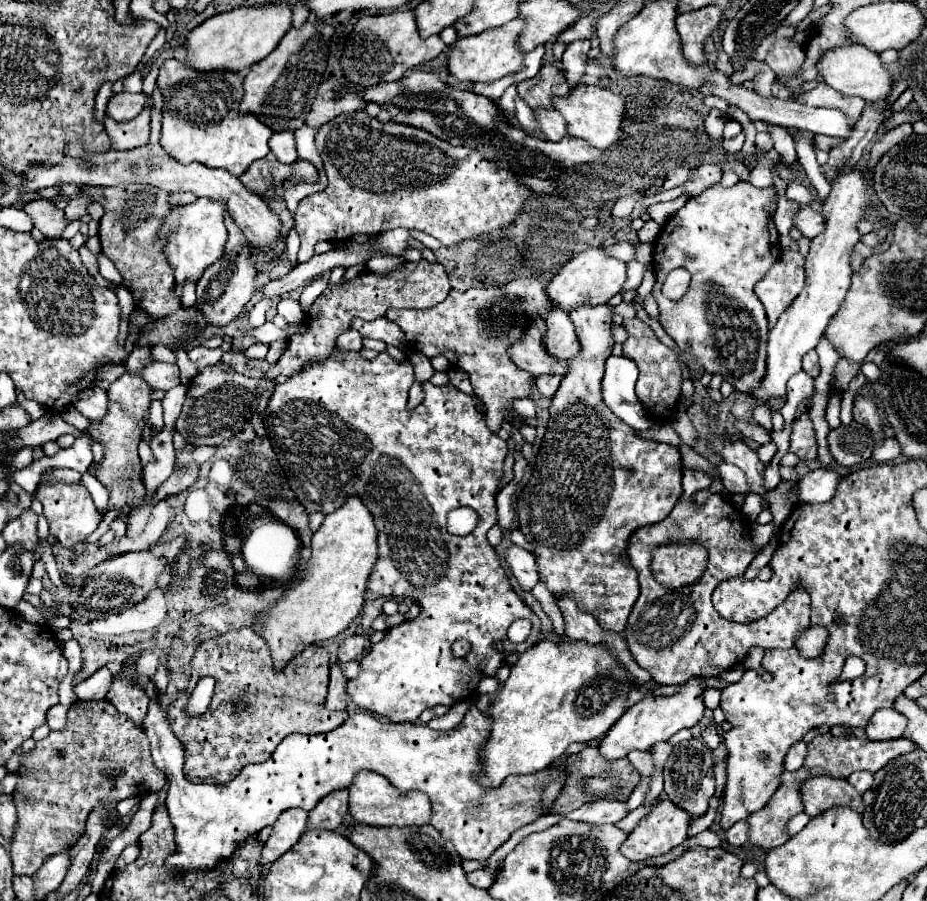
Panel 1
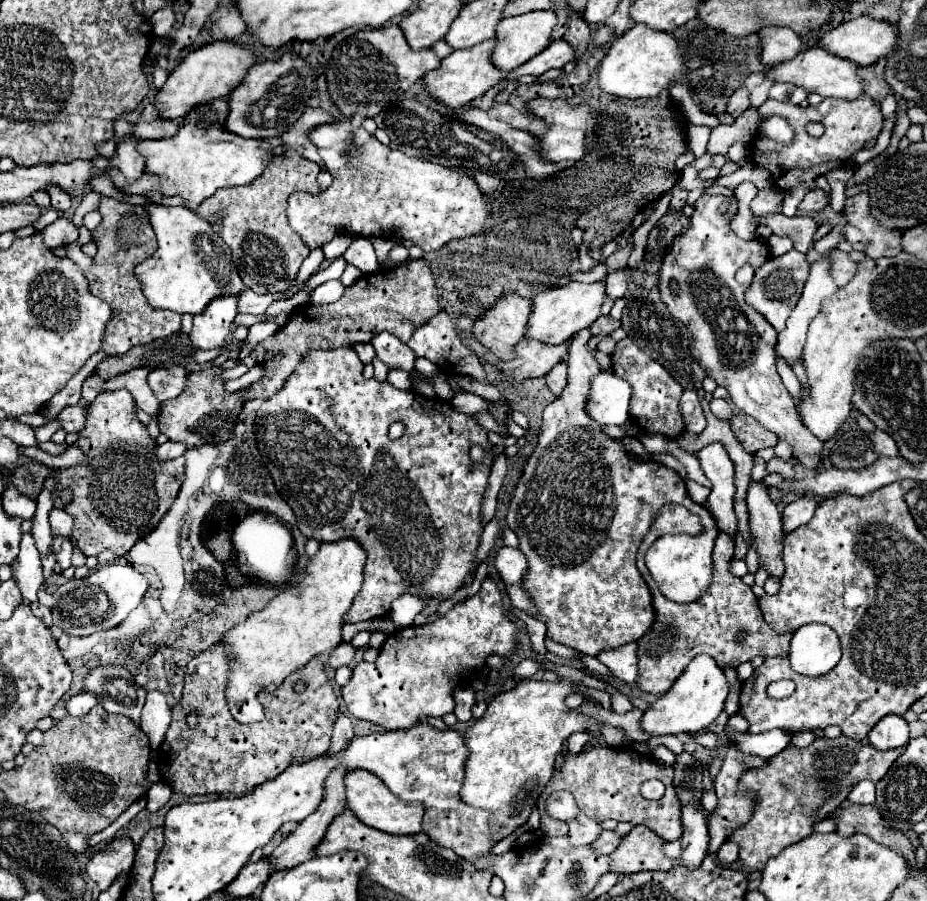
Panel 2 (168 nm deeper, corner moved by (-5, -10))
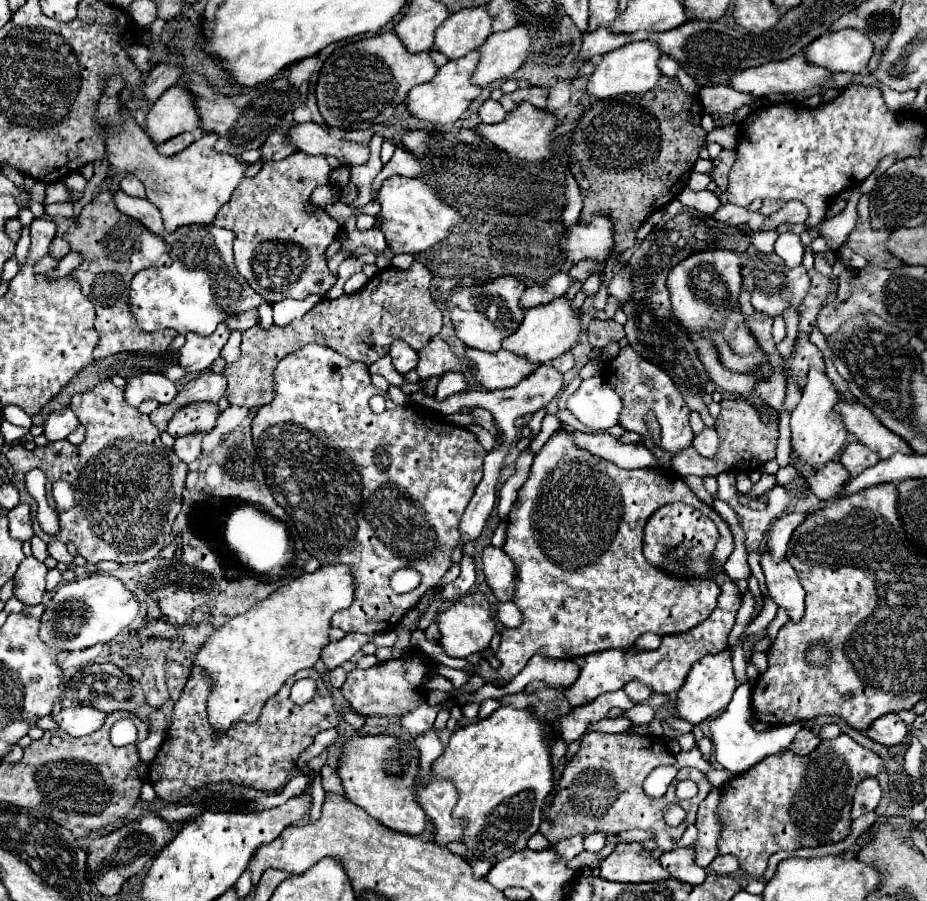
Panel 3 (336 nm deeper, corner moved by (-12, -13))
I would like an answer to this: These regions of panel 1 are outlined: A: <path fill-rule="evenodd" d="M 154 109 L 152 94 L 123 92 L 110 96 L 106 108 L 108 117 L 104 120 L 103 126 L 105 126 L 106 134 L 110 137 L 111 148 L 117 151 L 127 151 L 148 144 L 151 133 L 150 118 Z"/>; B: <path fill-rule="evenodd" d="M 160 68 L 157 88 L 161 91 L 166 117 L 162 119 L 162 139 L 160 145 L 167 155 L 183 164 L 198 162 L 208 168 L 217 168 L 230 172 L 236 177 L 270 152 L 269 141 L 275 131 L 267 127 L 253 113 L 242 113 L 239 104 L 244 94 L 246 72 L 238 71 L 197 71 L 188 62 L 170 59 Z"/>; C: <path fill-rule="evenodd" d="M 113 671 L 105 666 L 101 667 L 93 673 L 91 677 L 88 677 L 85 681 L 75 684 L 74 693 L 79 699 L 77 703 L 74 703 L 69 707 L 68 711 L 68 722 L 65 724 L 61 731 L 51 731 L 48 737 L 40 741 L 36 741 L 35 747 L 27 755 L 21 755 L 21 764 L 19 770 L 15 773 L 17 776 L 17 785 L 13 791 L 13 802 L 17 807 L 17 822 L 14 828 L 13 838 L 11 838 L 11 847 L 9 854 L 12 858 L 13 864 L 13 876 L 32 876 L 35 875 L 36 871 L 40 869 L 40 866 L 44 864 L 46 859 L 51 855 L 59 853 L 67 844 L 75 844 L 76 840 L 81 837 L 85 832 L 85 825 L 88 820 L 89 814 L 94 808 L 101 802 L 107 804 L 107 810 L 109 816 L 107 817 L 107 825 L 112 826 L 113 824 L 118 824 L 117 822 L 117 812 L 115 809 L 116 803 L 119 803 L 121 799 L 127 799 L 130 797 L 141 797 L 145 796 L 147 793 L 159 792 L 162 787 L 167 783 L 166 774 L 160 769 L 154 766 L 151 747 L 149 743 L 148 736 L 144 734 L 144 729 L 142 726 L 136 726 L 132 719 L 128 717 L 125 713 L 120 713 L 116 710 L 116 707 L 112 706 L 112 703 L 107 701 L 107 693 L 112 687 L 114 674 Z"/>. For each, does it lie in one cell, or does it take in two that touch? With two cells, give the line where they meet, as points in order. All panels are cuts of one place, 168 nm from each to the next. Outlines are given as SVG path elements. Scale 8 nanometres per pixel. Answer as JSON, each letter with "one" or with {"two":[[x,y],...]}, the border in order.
{"A":{"two":[[146,95],[146,105],[127,122],[115,123],[107,118]]},"B":"one","C":{"two":[[106,699],[92,699],[79,700]]}}

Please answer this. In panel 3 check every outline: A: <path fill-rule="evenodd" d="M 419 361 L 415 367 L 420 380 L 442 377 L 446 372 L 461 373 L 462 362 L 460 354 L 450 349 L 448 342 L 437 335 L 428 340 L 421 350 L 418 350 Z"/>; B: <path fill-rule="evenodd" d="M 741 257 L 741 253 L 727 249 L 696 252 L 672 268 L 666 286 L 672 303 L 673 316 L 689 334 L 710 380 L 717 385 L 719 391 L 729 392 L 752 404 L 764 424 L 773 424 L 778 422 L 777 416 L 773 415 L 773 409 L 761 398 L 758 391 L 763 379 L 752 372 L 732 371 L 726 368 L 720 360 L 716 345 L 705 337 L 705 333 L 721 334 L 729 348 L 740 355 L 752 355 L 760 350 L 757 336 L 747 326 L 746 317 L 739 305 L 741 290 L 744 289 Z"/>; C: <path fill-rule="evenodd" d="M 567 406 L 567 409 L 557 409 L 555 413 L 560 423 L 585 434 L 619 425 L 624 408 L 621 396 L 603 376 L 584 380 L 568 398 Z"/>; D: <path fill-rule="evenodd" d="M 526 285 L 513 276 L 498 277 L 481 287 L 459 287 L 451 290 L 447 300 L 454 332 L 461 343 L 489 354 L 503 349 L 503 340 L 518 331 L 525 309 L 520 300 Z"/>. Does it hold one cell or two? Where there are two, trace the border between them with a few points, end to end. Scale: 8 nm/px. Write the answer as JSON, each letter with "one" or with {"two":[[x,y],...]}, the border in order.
{"A":"one","B":"one","C":{"two":[[566,409],[569,409],[585,425],[595,431]]},"D":"one"}

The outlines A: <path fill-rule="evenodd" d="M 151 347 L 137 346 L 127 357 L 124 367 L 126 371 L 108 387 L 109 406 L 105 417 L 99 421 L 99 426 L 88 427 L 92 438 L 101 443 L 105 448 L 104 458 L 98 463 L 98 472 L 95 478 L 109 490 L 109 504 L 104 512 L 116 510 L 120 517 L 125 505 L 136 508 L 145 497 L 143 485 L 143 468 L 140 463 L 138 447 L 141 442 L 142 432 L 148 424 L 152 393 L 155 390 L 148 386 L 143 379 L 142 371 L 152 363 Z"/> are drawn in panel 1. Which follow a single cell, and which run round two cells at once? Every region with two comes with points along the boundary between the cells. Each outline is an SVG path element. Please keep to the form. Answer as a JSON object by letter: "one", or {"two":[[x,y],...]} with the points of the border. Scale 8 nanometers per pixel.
{"A":"one"}

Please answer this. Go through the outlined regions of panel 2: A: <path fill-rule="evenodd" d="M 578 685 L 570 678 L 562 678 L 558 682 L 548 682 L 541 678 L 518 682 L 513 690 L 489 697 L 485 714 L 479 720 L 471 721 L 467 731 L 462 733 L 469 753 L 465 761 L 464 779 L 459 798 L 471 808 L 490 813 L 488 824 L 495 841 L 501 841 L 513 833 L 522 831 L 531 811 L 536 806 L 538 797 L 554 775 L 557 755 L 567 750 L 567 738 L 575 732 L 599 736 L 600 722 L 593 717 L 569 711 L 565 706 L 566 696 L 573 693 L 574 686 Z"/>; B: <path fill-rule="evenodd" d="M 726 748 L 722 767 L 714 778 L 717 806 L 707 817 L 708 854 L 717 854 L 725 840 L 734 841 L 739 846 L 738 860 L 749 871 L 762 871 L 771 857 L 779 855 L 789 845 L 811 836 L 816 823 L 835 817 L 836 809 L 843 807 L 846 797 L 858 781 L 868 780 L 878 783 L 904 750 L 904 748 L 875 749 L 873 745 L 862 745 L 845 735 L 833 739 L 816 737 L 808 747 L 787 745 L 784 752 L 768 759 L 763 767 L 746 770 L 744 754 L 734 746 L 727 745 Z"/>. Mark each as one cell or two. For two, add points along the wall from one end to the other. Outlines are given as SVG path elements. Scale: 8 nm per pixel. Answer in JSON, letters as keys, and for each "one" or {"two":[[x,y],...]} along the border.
{"A":"one","B":{"two":[[746,770],[737,781],[737,787],[752,797],[752,814],[727,839]]}}

